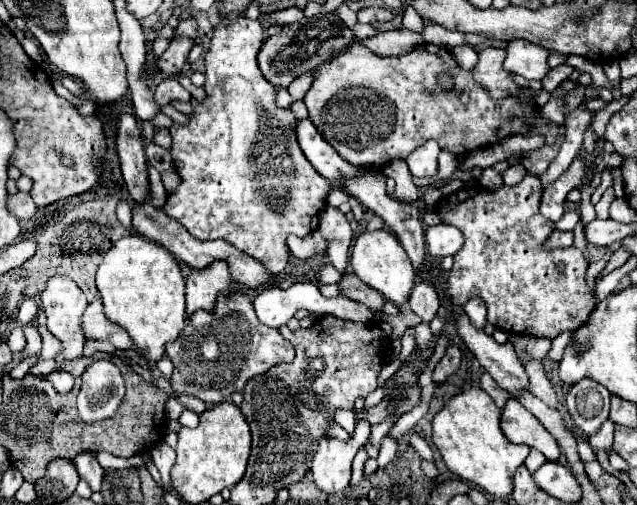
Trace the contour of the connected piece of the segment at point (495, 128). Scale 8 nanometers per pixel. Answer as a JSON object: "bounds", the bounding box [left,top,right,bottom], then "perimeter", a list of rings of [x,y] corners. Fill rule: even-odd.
{"bounds":[304,42,564,170],"perimeter":[[[352,42],[342,54],[320,64],[314,70],[314,82],[312,82],[312,88],[308,90],[308,94],[304,96],[304,104],[308,106],[310,120],[314,122],[314,126],[322,134],[322,138],[346,162],[352,162],[354,166],[362,166],[362,168],[376,168],[376,170],[384,168],[394,158],[408,158],[410,152],[414,152],[418,146],[422,146],[428,140],[438,140],[442,150],[448,150],[456,156],[464,156],[480,146],[496,144],[516,132],[528,134],[526,128],[532,122],[536,124],[532,134],[542,132],[546,136],[546,144],[552,144],[556,140],[556,136],[560,132],[564,132],[562,126],[544,122],[536,116],[538,112],[534,110],[534,100],[520,100],[516,96],[502,98],[498,102],[490,100],[488,94],[482,90],[482,86],[478,86],[474,82],[472,72],[462,70],[454,62],[452,52],[442,46],[436,46],[436,44],[422,44],[404,56],[384,58],[384,56],[374,54],[366,46]],[[440,74],[450,74],[452,80],[456,82],[456,88],[444,90],[438,82]],[[464,90],[470,94],[468,104],[462,104],[462,100],[460,100],[460,94]]]}

